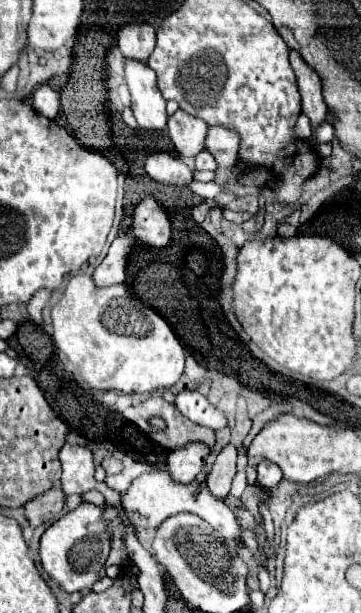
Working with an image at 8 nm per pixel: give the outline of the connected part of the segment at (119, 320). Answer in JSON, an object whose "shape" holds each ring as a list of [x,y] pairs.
{"shape":[[[86,273],[71,275],[66,279],[67,288],[63,298],[51,308],[51,318],[55,326],[53,342],[67,356],[69,362],[79,366],[83,380],[91,388],[119,390],[123,394],[151,394],[157,390],[167,390],[179,382],[187,350],[181,346],[179,338],[159,312],[155,312],[153,308],[143,304],[137,296],[133,296],[125,284],[95,288],[93,278]]]}

